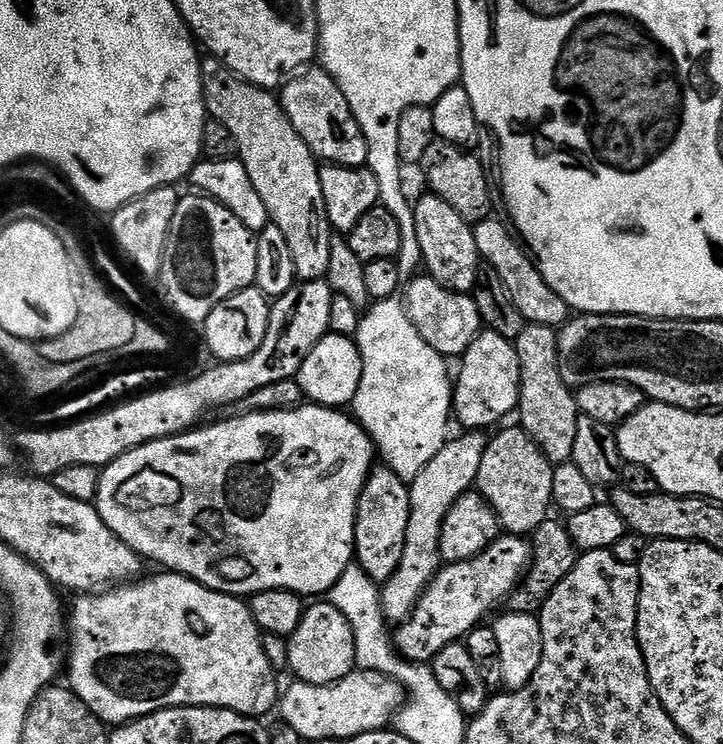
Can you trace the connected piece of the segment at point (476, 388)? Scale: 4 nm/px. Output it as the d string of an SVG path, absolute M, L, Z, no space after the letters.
M491 330L481 331L470 342L459 361L460 373L455 373L452 389L454 420L464 430L488 430L491 424L499 422L518 408L518 365L514 344L509 337Z

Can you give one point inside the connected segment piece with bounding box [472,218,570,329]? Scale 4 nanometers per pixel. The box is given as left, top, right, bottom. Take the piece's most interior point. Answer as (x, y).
(535, 304)

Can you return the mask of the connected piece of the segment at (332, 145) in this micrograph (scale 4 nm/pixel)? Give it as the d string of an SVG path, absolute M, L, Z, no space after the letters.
M323 70L311 72L289 79L279 89L280 111L317 161L338 168L363 169L368 163L368 146L362 142L356 122L352 119L352 111L348 109L346 98L340 93L327 72Z

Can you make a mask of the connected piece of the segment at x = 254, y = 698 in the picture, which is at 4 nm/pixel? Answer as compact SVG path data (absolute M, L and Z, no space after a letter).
M165 571L164 576L152 576L147 580L147 578L141 578L135 582L129 582L126 584L122 584L119 586L109 587L107 590L97 590L91 594L80 594L75 597L76 600L72 604L72 613L67 613L66 616L66 644L68 640L68 656L66 652L66 660L72 663L72 673L68 676L68 681L66 681L67 687L70 689L72 695L76 696L77 699L80 700L81 704L84 705L85 709L89 713L92 712L97 716L98 719L101 720L104 724L112 724L111 726L119 726L121 724L127 724L134 720L139 720L141 716L149 716L151 712L161 712L164 708L186 708L189 706L199 706L201 708L228 708L232 712L238 712L242 716L247 716L249 718L255 718L255 716L260 716L264 711L267 710L268 707L273 707L274 697L277 695L276 688L272 685L272 681L274 680L273 673L270 672L265 674L264 672L264 659L266 659L266 654L260 656L260 651L264 649L264 645L262 643L259 648L256 648L256 645L262 642L262 633L259 628L256 627L256 624L253 623L252 617L248 613L248 609L246 607L245 601L238 596L228 596L225 592L215 592L214 590L210 590L206 586L202 586L197 580L191 580L188 576L180 576L177 572Z

